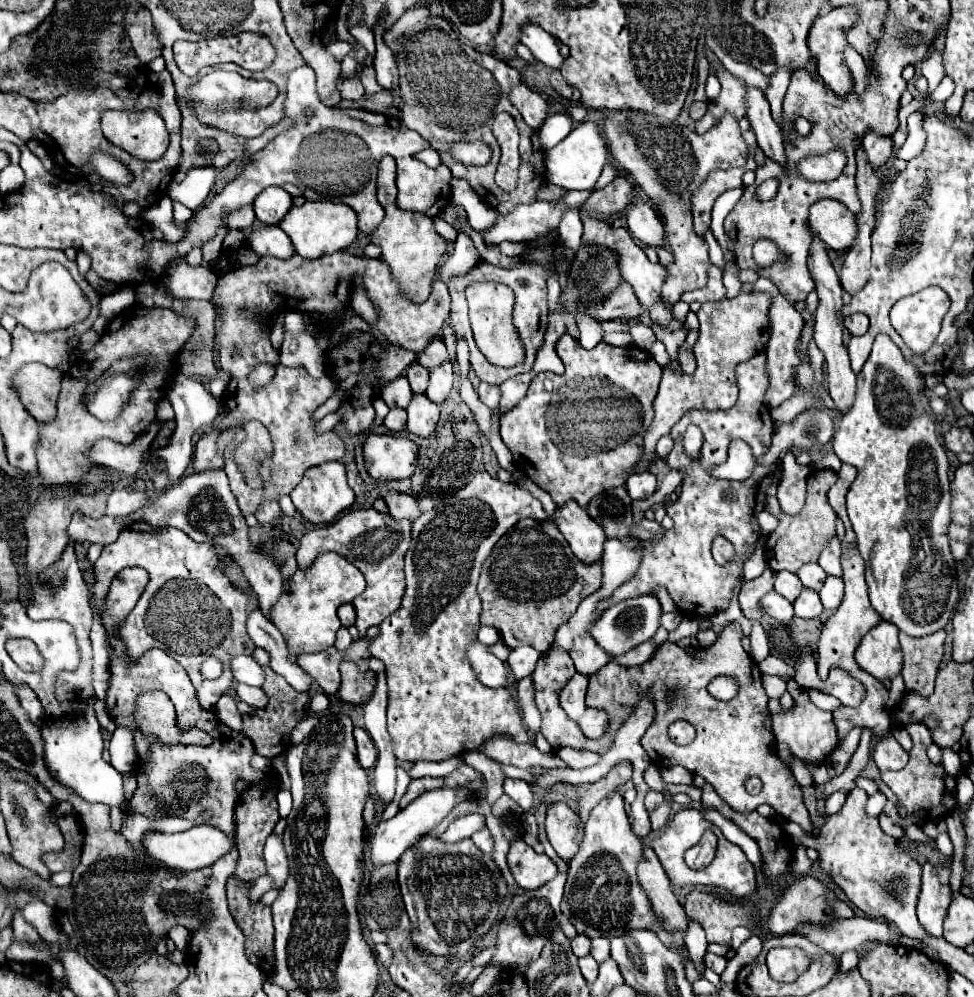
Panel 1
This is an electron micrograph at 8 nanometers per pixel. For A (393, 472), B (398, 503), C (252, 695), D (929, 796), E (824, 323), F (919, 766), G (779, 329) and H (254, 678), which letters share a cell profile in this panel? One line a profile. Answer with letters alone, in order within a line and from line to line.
A
B
C
D F
E
G
H

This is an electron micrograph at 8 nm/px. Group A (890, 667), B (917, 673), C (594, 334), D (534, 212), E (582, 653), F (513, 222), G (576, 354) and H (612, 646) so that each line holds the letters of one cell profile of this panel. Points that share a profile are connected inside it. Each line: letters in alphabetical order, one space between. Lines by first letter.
A
B
C
D F
E
G
H

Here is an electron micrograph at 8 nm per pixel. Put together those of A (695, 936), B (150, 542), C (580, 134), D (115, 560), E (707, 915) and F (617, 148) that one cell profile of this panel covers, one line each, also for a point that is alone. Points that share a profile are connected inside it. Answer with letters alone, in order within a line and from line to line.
A
B D
C
E
F

